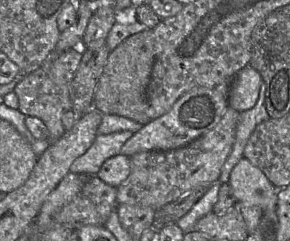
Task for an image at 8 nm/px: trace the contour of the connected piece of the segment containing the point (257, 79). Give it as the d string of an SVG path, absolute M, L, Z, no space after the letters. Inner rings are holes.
M249 64L232 80L228 92L228 106L238 112L251 109L257 103L262 77Z

